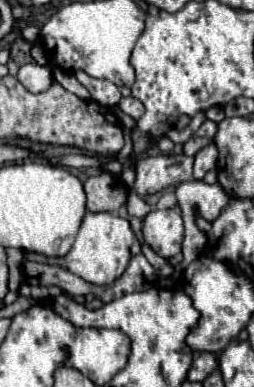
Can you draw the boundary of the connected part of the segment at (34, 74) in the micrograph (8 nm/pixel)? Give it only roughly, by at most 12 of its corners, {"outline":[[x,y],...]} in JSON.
{"outline":[[36,62],[18,70],[30,92],[44,92],[54,82],[50,66]]}

